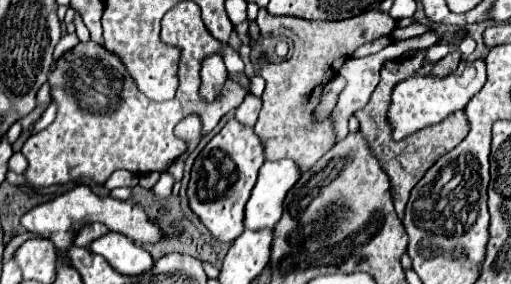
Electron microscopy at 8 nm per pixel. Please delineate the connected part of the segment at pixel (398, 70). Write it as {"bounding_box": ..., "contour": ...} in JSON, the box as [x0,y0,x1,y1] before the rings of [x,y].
{"bounding_box":[356,50,470,218],"contour":[[[420,50],[412,56],[402,56],[402,58],[394,58],[394,60],[386,60],[382,64],[382,70],[380,70],[380,84],[376,86],[376,90],[372,92],[372,98],[370,102],[360,108],[356,112],[356,118],[360,120],[360,132],[364,134],[372,154],[382,162],[382,168],[384,172],[390,176],[390,184],[392,184],[392,196],[394,196],[394,208],[398,212],[398,216],[402,218],[404,214],[404,206],[408,202],[408,196],[410,196],[410,190],[416,186],[416,182],[428,172],[428,168],[444,154],[448,154],[450,150],[454,150],[470,132],[470,124],[468,124],[468,118],[464,114],[464,110],[458,110],[456,114],[450,114],[448,118],[444,118],[442,122],[434,124],[434,126],[426,126],[414,134],[410,134],[408,138],[402,138],[402,140],[392,140],[392,128],[388,124],[388,106],[390,106],[390,94],[396,86],[396,82],[400,84],[402,80],[410,78],[410,76],[416,76],[416,74],[428,74],[428,76],[436,76],[436,78],[446,78],[448,74],[452,74],[456,68],[458,68],[458,54],[452,54],[440,62],[432,62],[428,64],[426,62],[426,52]]]}

